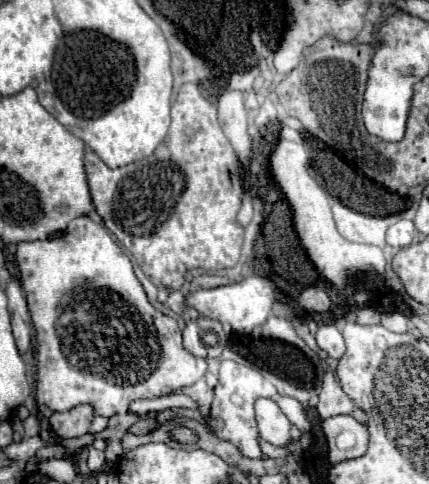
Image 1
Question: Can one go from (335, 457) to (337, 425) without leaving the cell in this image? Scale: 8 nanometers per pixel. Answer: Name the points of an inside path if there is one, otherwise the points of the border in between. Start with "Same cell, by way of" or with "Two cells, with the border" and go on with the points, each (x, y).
Same cell, by way of (332, 442)

